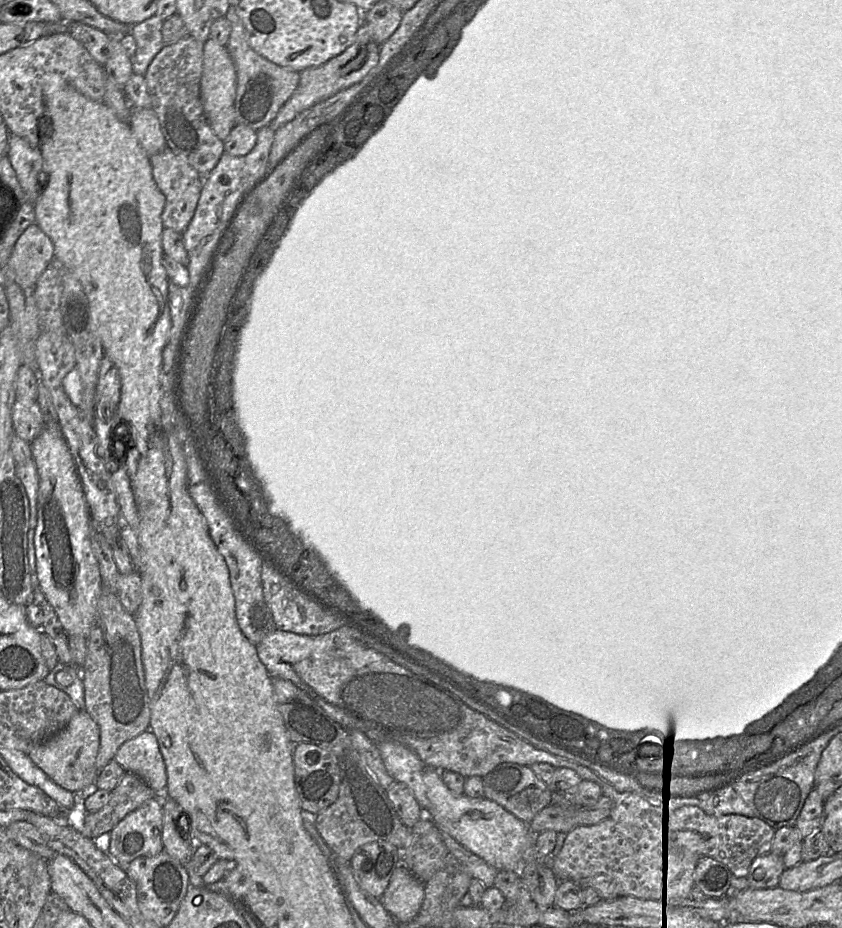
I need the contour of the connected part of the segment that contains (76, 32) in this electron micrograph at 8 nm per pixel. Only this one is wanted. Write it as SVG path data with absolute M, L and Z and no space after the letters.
M76 21L66 22L65 30L89 52L97 63L104 66L107 61L107 48L111 36Z

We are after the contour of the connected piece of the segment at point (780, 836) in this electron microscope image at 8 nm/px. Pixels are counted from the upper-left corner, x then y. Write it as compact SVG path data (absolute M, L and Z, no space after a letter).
M795 826L781 827L775 830L771 852L779 856L786 869L802 862L804 839Z

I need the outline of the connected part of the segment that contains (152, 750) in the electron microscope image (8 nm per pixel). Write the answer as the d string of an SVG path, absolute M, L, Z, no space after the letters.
M150 730L123 743L116 752L114 761L126 772L141 777L157 795L162 795L166 790L165 762L157 738Z

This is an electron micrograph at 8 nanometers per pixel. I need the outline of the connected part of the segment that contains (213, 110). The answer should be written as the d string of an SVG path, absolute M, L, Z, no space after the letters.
M209 38L204 45L203 73L200 84L200 96L205 116L216 136L223 142L235 126L235 98L237 73L234 61L227 46Z

